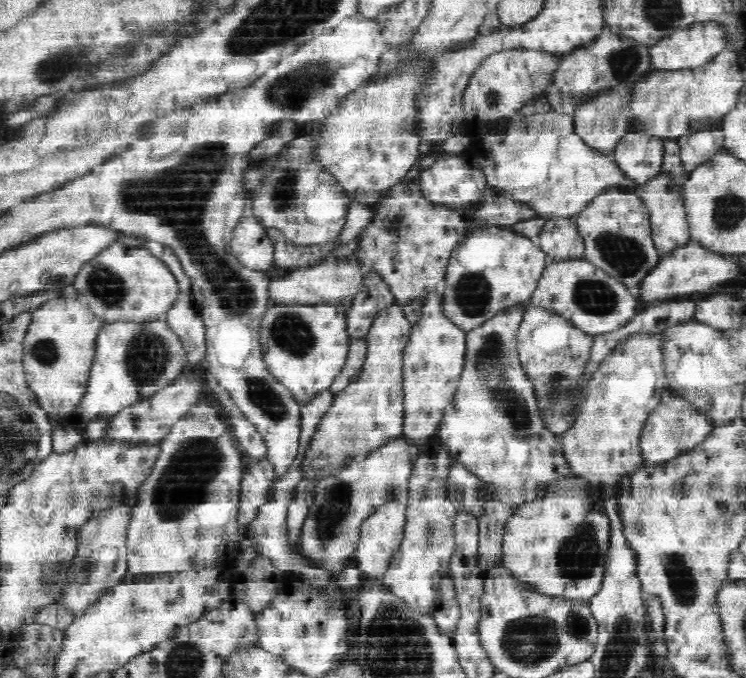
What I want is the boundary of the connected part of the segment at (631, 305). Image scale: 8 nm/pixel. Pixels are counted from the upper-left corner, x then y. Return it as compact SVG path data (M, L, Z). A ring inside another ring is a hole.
M585 257L550 260L530 301L531 304L561 313L588 334L616 330L626 324L638 310L638 300L628 286L617 277L606 274Z

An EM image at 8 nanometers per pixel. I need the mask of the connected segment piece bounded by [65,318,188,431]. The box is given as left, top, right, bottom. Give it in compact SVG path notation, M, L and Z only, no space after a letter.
M163 318L150 321L118 320L105 323L102 328L99 328L95 340L94 356L90 374L86 380L86 390L65 424L82 431L85 424L92 418L117 416L124 408L145 400L148 396L156 394L160 388L170 384L187 366L187 356L182 341Z

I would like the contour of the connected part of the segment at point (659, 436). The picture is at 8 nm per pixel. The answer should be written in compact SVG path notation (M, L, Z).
M666 384L660 394L661 400L657 408L649 415L645 431L642 432L642 454L646 460L646 466L662 467L671 460L705 443L713 435L715 428L714 420L706 410L697 408L688 397L673 391Z

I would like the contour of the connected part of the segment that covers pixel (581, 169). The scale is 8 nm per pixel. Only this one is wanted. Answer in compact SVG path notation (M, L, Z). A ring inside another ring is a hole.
M518 109L509 116L502 116L494 120L496 124L482 132L474 141L474 156L472 162L480 164L480 170L485 174L487 188L494 194L506 198L512 198L516 202L526 203L539 212L540 218L554 216L574 217L582 212L598 192L602 192L612 186L628 187L636 190L639 186L637 180L630 178L619 166L611 154L598 152L582 140L575 132L574 115L568 112L550 111L547 113L521 114ZM506 117L506 122L501 126L498 122Z

